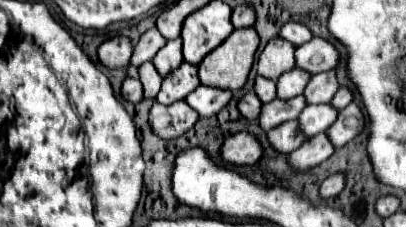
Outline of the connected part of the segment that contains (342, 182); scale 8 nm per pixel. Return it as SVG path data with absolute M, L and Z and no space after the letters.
M334 173L334 175L330 175L328 179L324 179L324 183L322 183L322 187L320 187L320 195L322 195L324 199L336 197L344 187L346 187L346 173Z

